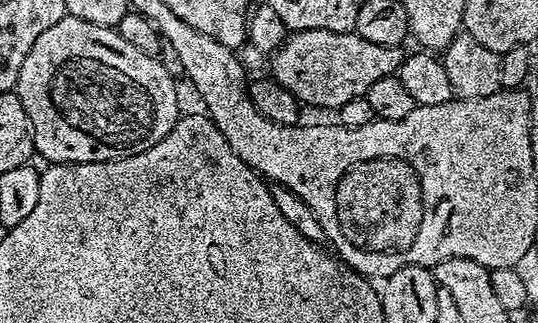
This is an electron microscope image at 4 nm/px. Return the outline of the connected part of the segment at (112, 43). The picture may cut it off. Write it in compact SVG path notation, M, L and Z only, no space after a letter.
M69 16L62 18L60 24L52 24L52 28L48 28L48 32L44 32L44 36L40 36L36 44L32 44L32 52L28 52L28 60L24 60L24 68L20 68L20 80L16 87L16 93L24 104L24 112L28 112L28 120L32 120L37 157L47 158L45 161L50 164L55 162L107 162L124 156L136 156L140 152L148 152L152 144L160 144L160 140L164 140L164 136L168 136L168 132L172 132L172 128L178 122L180 109L178 110L178 90L174 87L174 78L158 61L155 55L140 52L140 48L128 44L128 40L124 40L124 36L120 36L117 29L88 24L88 20Z

